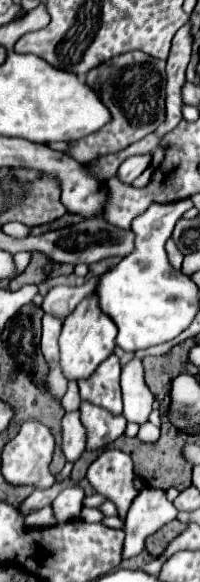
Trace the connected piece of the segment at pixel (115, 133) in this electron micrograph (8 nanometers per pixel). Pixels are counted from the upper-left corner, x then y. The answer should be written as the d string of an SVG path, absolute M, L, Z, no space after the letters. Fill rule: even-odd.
M140 50L124 52L88 70L86 84L100 94L100 100L110 110L110 122L94 134L68 142L70 146L64 152L80 164L104 154L124 150L126 146L154 132L164 120L164 60L150 58Z

